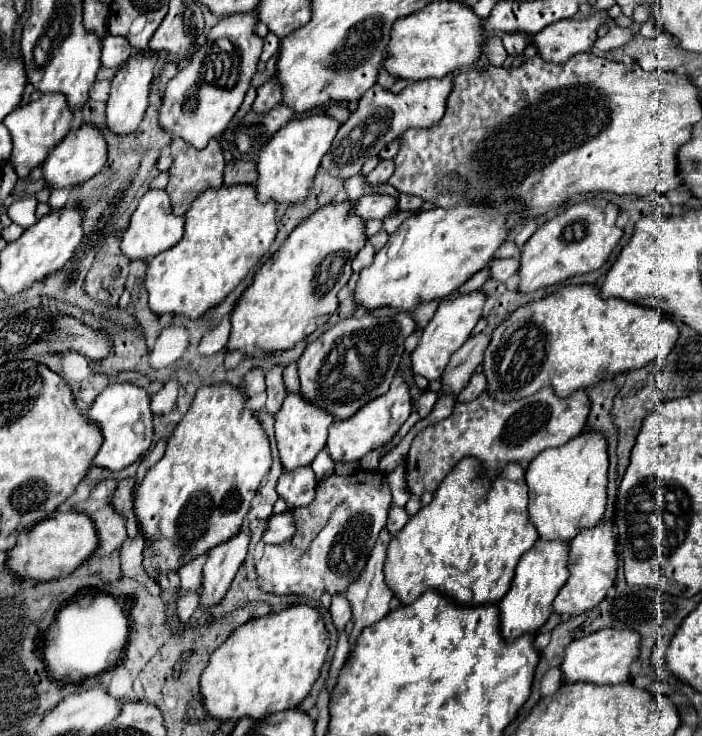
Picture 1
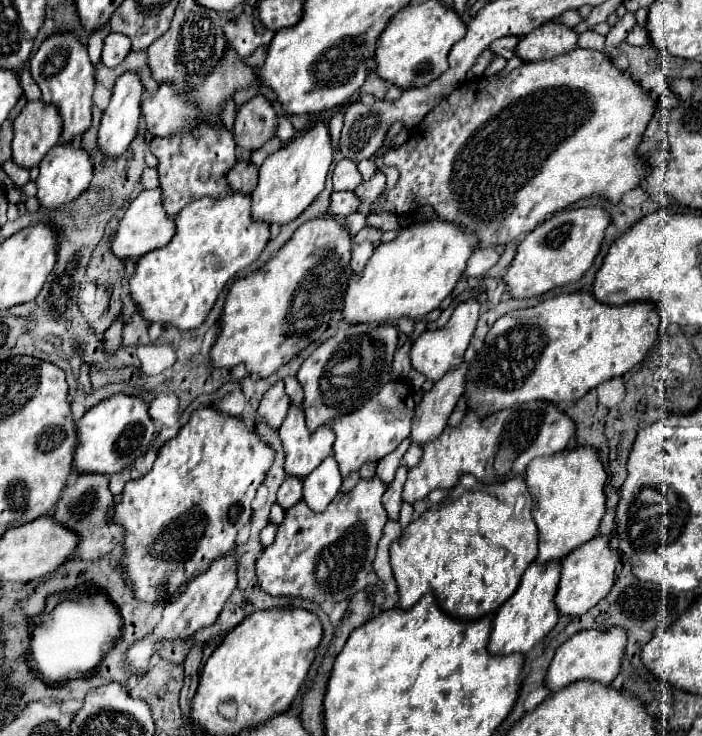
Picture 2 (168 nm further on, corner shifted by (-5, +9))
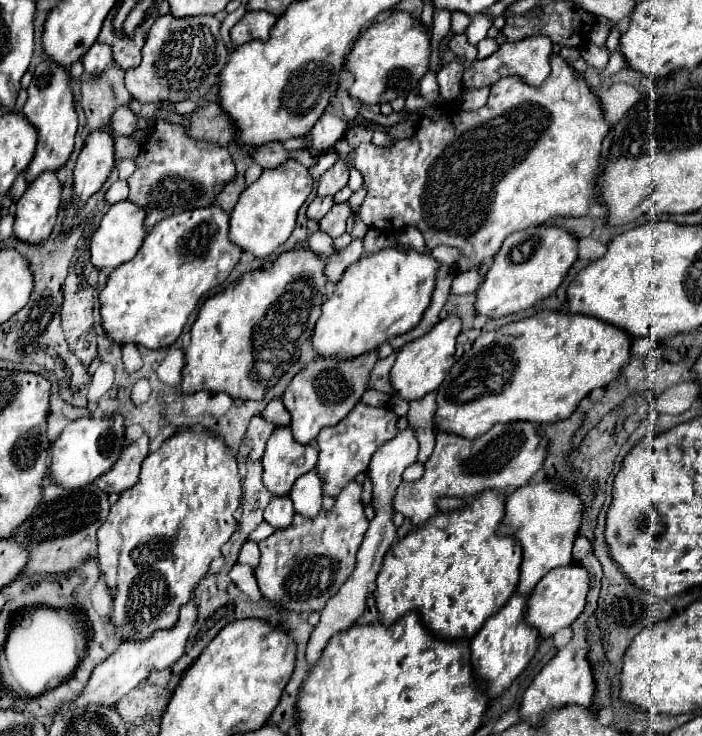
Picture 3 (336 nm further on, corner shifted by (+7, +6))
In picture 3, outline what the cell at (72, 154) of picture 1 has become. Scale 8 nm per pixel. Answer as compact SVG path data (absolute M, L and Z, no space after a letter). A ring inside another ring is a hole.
M54 170L42 172L34 178L26 192L16 202L16 222L14 222L14 236L40 244L52 232L52 226L58 216L58 208L62 202L62 182L58 180Z

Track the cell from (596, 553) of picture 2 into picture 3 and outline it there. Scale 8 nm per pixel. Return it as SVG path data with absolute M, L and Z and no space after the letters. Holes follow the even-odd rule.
M568 564L560 568L552 568L534 588L530 600L528 600L528 610L526 610L526 622L538 632L548 638L554 636L556 630L570 626L578 614L582 612L586 604L586 594L590 590L590 576L588 570L582 564Z

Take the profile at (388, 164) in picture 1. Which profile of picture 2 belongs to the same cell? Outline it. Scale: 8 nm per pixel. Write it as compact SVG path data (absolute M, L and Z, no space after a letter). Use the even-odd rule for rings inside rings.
M376 171L374 177L370 181L364 181L358 185L356 189L356 197L360 197L360 213L368 215L370 213L370 205L376 201L376 197L386 189L386 175L382 171Z

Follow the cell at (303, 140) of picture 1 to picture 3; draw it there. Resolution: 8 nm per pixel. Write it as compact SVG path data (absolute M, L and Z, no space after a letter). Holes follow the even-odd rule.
M292 158L278 168L264 168L260 178L242 192L230 214L230 240L242 250L252 252L256 258L266 258L292 234L296 214L312 192L312 186L314 178L308 168Z

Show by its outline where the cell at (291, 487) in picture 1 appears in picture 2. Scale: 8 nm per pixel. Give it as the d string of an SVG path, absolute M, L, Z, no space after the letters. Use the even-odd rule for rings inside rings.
M286 477L284 483L280 485L280 491L278 491L278 499L276 503L288 511L296 501L302 499L302 479L298 477Z

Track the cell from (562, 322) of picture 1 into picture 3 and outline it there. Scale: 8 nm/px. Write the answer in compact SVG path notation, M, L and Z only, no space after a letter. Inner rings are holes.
M542 310L530 318L504 324L482 334L468 352L452 366L444 384L436 390L438 410L436 424L458 436L476 438L492 424L528 420L534 424L566 420L594 388L606 388L618 378L622 366L632 358L632 336L618 326L584 314L564 314L558 310Z

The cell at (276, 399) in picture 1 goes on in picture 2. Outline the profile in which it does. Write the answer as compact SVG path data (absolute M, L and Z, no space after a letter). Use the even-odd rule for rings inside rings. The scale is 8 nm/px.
M278 381L262 399L260 409L258 409L258 417L260 421L266 421L270 425L270 429L278 429L288 413L290 407L290 399L284 393L284 385L282 381Z

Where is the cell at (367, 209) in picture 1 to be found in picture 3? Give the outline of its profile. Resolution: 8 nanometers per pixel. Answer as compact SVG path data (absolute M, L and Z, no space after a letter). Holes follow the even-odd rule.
M316 196L312 202L310 202L310 206L308 206L308 218L312 218L312 220L322 220L328 212L330 212L330 208L334 206L334 198L332 196Z

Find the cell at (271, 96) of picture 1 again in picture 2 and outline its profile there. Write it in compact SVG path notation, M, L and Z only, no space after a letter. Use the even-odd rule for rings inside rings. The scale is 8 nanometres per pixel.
M256 95L250 101L236 107L236 121L232 133L238 147L256 151L266 141L276 137L276 129L278 119L274 107L264 95Z

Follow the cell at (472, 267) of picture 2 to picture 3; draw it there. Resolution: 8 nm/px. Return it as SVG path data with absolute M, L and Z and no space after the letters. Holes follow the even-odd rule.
M436 246L430 254L432 254L436 260L440 260L442 264L450 266L450 268L456 268L458 260L462 258L462 254L460 254L456 248L448 248L448 246Z

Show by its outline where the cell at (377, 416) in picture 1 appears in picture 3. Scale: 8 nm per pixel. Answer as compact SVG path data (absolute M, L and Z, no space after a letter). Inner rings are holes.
M358 402L350 414L340 420L336 426L322 428L316 446L318 446L318 474L322 480L322 488L328 496L336 498L340 488L344 488L350 480L356 478L356 474L366 472L372 454L388 440L392 440L398 434L398 416L392 410L392 406L368 406L364 402Z

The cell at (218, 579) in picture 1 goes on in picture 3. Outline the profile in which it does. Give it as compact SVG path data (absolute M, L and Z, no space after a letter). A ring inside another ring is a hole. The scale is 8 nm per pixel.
M190 600L190 602L186 602L180 608L178 622L172 628L168 628L168 630L156 630L152 636L148 636L144 640L124 640L114 654L110 654L102 664L98 664L94 668L94 672L92 672L88 684L84 686L82 694L72 704L64 706L62 710L76 708L76 704L114 706L124 694L128 694L142 680L146 680L150 676L150 672L170 668L184 654L184 646L186 646L186 642L190 638L190 632L194 628L196 620L198 620L198 604L196 604L196 600Z

